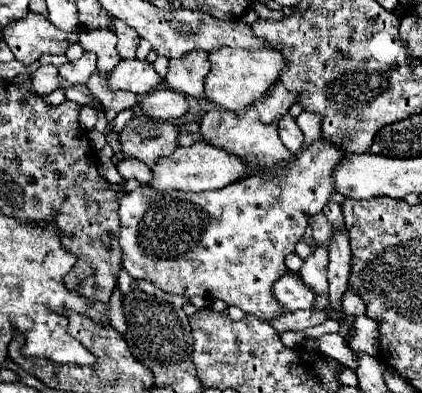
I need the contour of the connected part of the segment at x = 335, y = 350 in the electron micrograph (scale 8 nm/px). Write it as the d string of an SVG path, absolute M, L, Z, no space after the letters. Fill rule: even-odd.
M323 334L323 336L315 338L315 342L317 342L317 346L319 346L319 352L323 352L323 354L335 358L337 362L349 366L351 370L357 366L357 364L355 364L355 358L353 358L353 352L351 352L349 346L345 344L343 336L339 336L339 334Z

